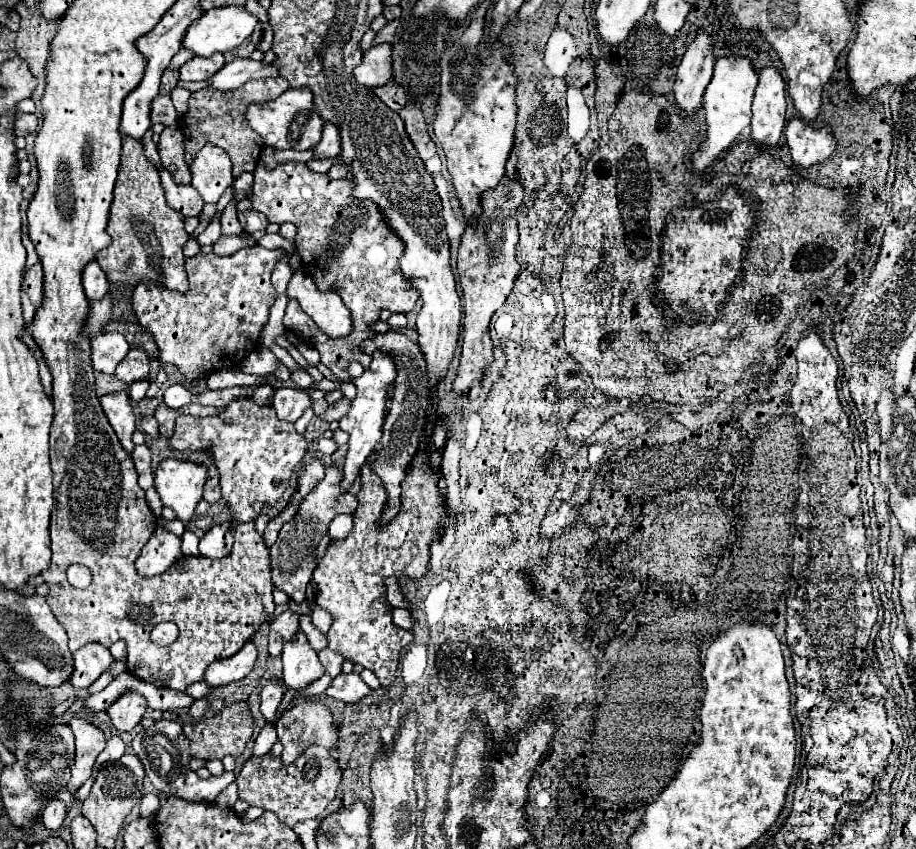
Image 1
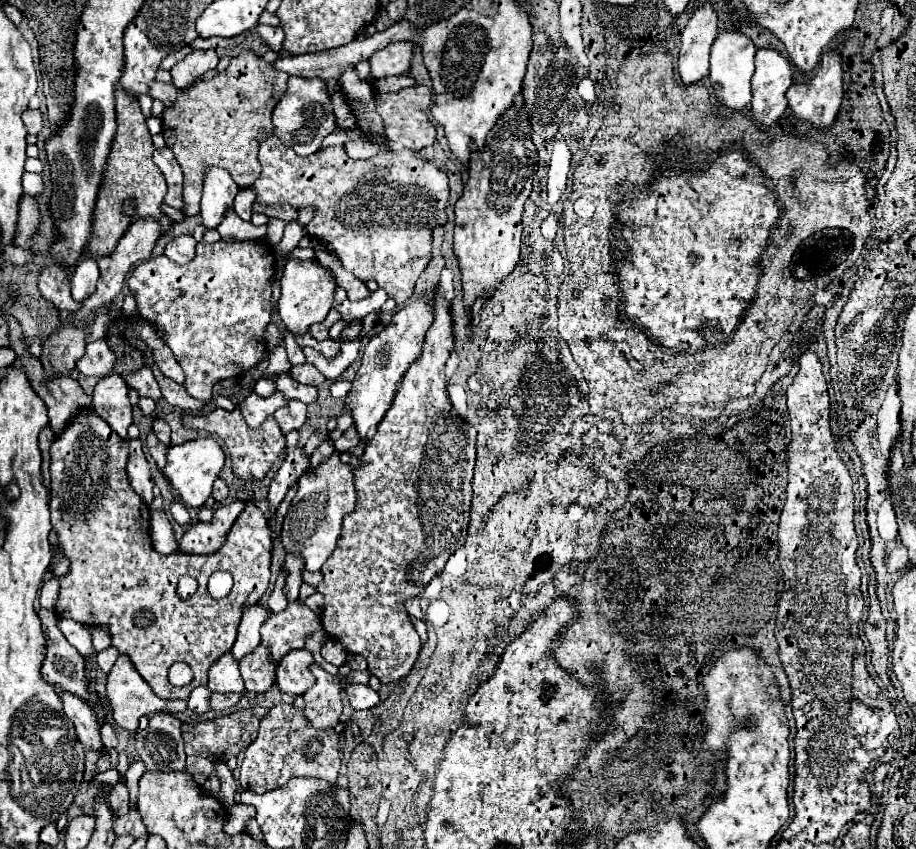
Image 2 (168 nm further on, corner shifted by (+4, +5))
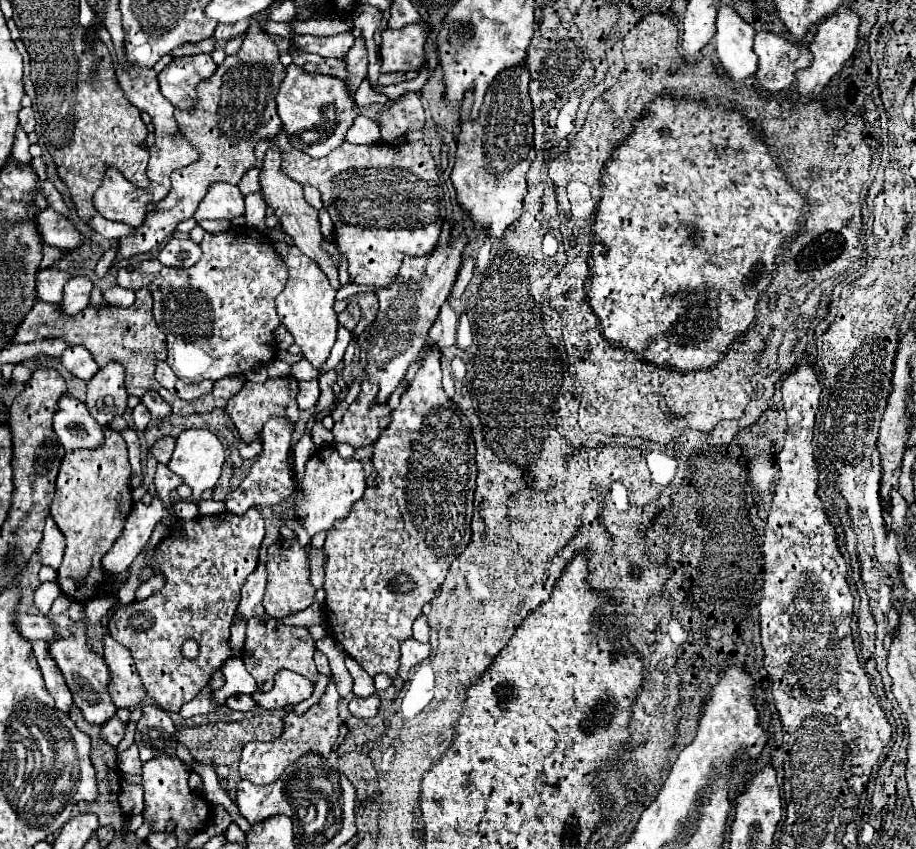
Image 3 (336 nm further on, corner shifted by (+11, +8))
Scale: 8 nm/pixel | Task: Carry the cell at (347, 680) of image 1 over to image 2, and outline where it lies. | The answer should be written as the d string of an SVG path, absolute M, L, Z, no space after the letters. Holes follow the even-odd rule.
M342 684L342 690L354 710L366 710L380 702L378 692L374 692L368 684Z

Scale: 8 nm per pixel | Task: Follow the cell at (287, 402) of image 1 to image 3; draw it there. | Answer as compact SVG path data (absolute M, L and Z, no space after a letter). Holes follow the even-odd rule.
M271 417L267 425L263 427L263 453L255 459L251 465L249 475L241 481L241 485L229 495L225 501L227 511L235 515L243 515L251 507L273 507L283 503L297 487L291 465L289 465L289 449L291 449L291 433L293 427L289 421L283 421L283 417Z

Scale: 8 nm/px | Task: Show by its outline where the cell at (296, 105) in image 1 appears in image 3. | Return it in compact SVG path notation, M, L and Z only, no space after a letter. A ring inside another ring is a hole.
M297 65L287 67L287 75L277 93L277 111L283 121L283 129L291 137L295 149L311 155L325 157L337 149L359 115L359 105L351 97L347 81L331 75L311 75Z

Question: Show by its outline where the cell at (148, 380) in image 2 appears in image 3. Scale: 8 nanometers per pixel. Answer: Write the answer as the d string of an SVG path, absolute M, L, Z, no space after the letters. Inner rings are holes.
M145 393L143 399L141 399L141 403L143 403L143 405L149 409L149 413L151 413L155 419L159 419L159 421L171 417L171 407L169 407L169 403L165 403L157 393Z

